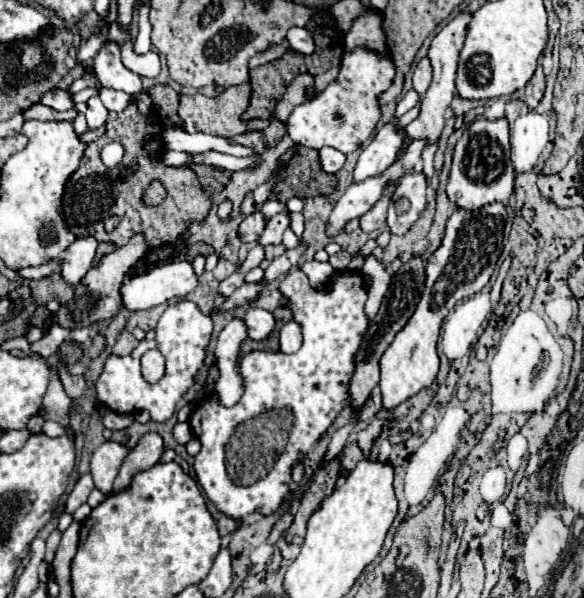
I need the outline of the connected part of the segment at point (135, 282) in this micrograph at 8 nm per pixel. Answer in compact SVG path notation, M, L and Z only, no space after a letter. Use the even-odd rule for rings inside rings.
M167 262L153 268L143 276L133 276L123 282L123 306L129 310L147 310L157 304L165 304L171 298L179 298L195 290L199 276L193 270L193 264Z

